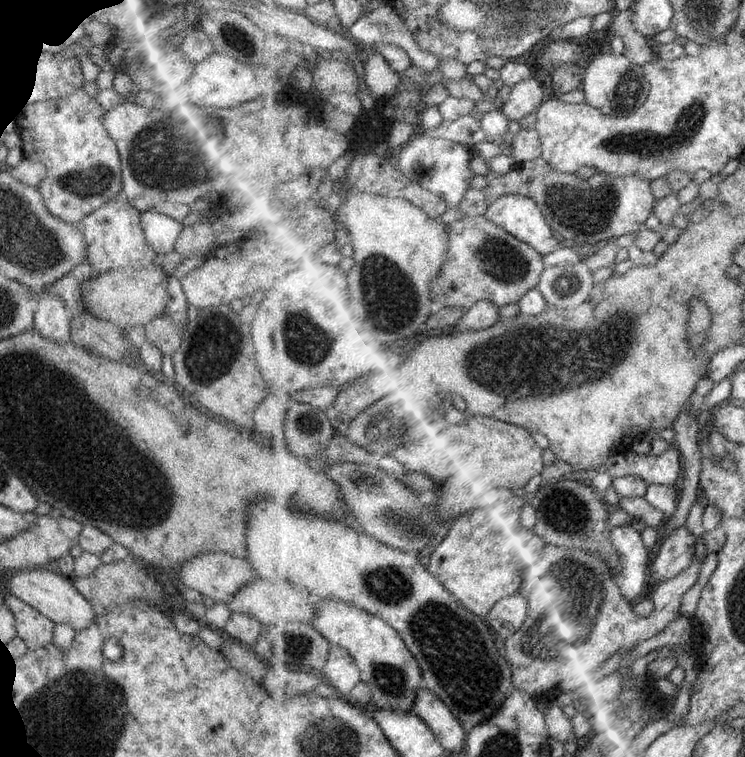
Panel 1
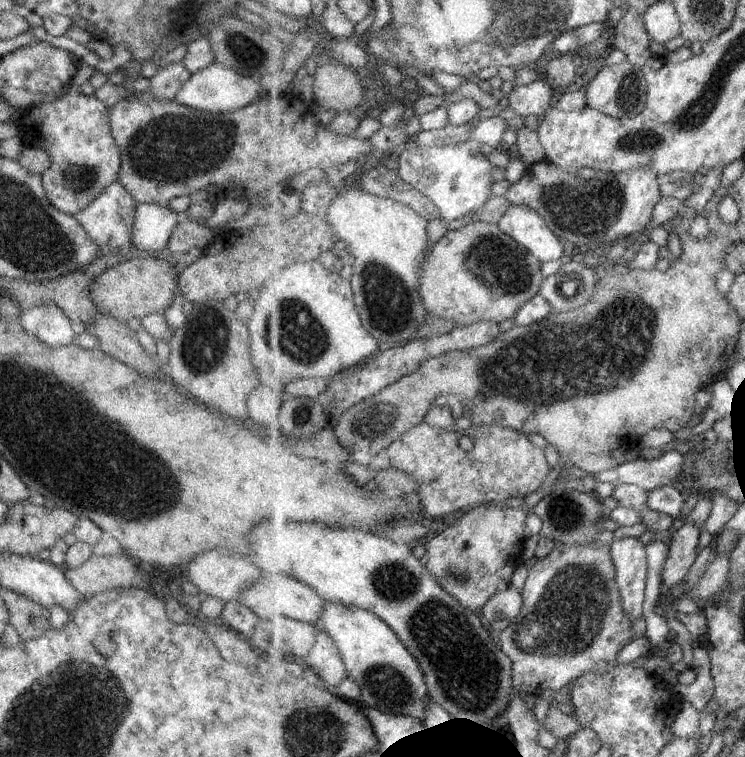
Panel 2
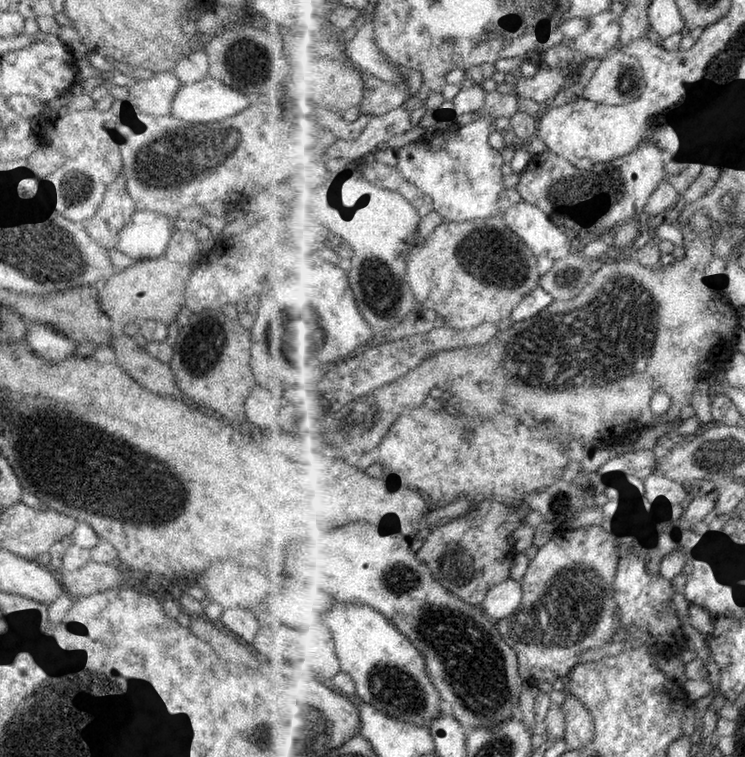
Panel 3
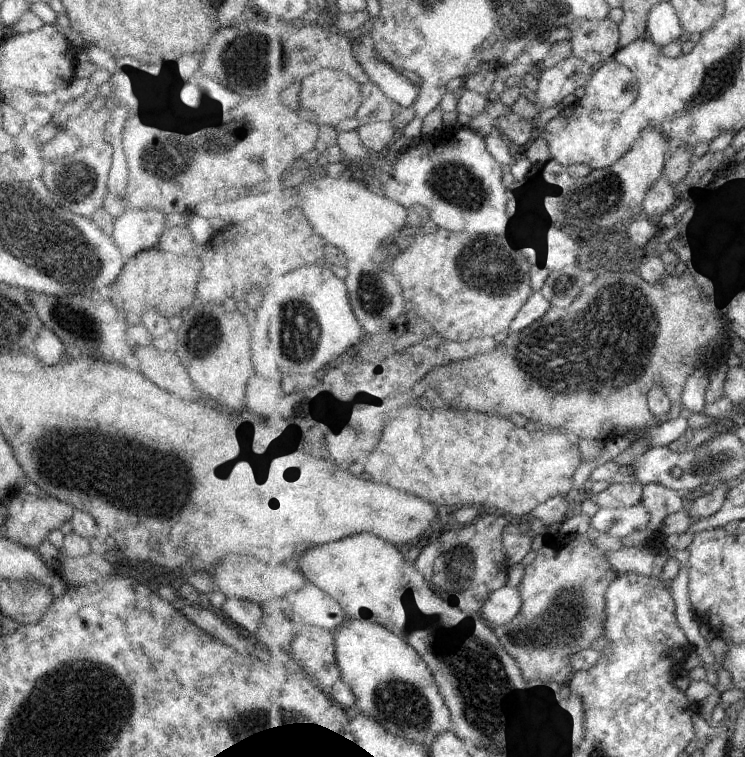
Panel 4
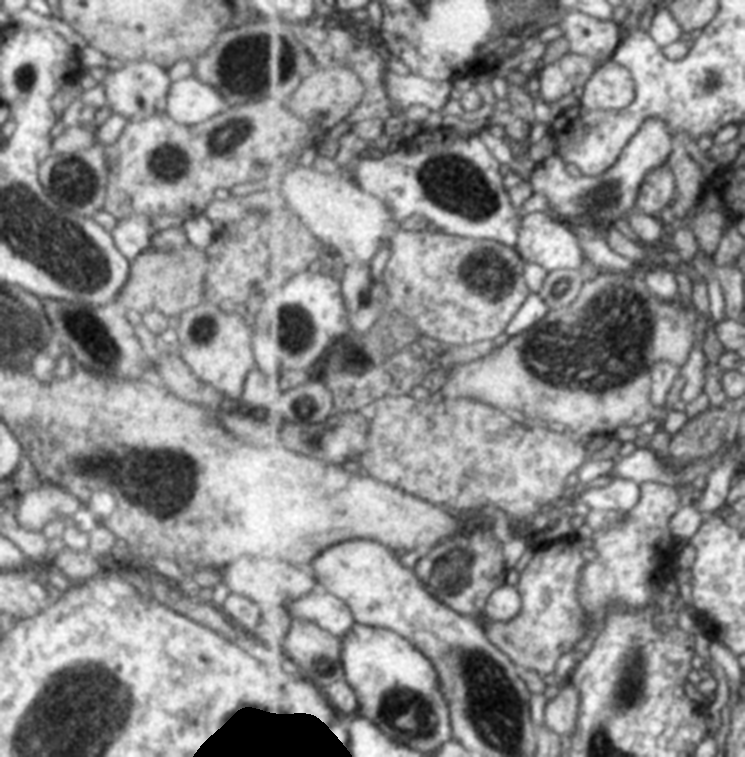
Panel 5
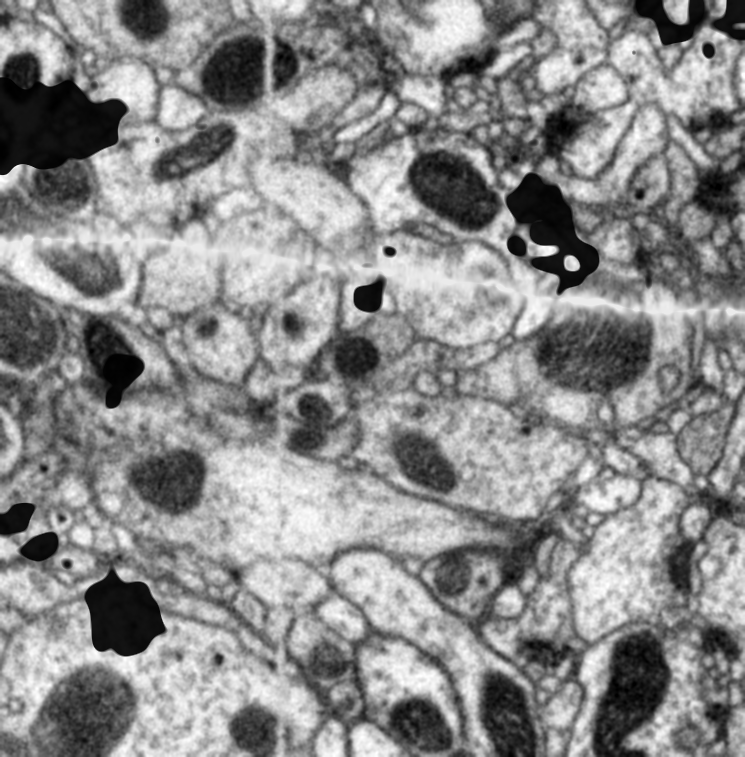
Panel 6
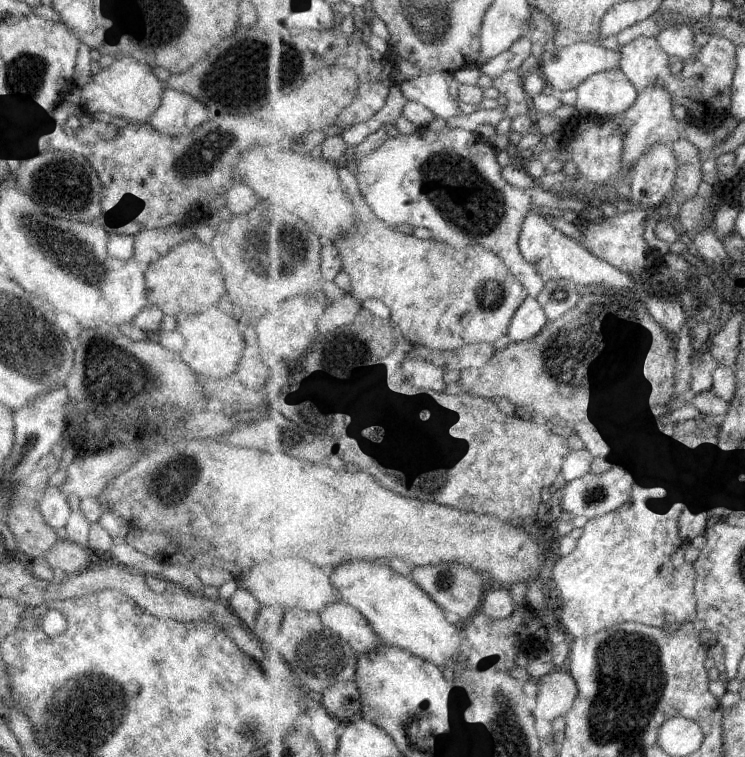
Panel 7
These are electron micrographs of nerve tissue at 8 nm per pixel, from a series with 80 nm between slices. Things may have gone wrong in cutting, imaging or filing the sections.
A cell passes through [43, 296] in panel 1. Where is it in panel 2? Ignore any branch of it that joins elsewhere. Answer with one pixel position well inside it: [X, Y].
[46, 322]

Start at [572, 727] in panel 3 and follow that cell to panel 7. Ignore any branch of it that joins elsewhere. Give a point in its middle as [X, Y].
[560, 691]

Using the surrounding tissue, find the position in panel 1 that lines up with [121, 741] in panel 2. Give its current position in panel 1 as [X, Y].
[125, 747]

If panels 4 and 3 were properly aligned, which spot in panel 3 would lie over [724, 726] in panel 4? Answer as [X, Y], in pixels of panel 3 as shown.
[725, 719]

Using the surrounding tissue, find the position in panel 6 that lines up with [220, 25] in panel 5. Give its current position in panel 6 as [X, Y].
[214, 25]

